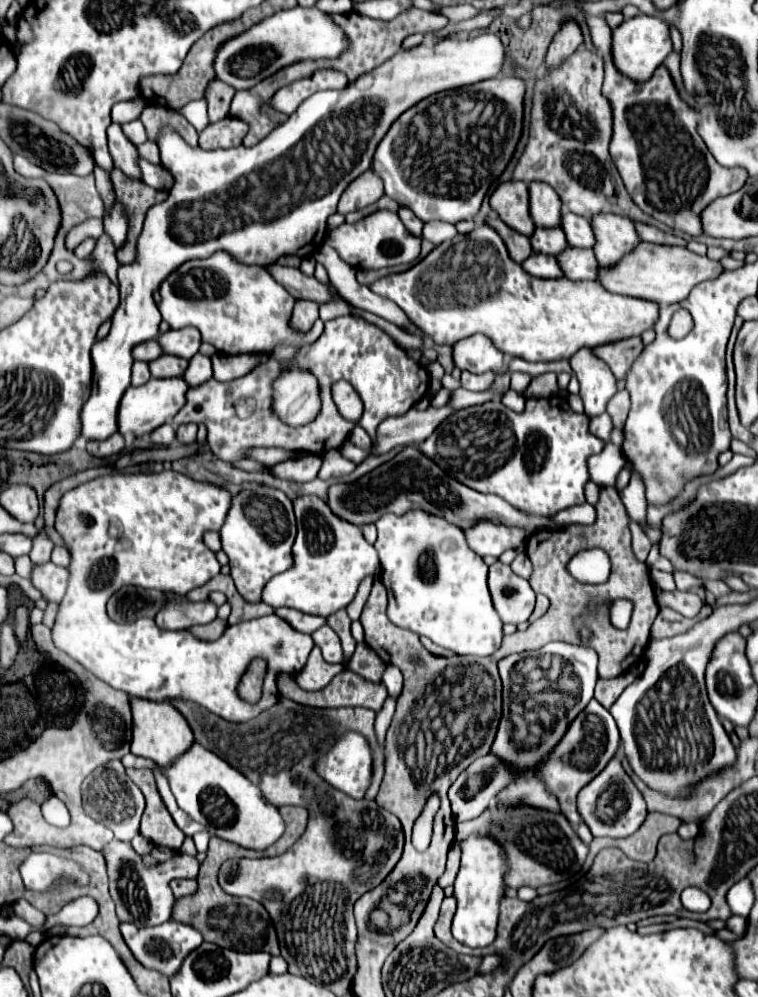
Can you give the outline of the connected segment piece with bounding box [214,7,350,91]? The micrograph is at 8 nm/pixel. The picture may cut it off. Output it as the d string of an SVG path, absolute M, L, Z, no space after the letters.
M294 7L288 11L278 11L270 19L264 19L256 27L250 27L244 35L226 41L218 49L218 59L214 61L216 77L234 89L250 89L260 81L268 79L282 67L306 61L306 59L338 59L350 49L346 33L334 19L320 9Z

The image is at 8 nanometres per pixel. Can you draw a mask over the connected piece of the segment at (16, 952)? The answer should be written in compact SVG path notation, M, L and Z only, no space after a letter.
M12 941L6 949L2 965L10 965L16 969L22 981L28 981L30 967L33 967L33 956L35 949L25 941Z

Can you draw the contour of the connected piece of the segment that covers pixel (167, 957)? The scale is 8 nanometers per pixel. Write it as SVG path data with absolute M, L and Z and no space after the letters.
M174 919L162 923L160 927L144 927L144 929L138 929L138 927L132 925L132 923L120 923L120 933L122 933L126 945L130 947L130 951L134 953L134 957L136 957L144 967L156 969L156 971L160 971L160 973L164 973L164 975L174 975L174 973L180 969L184 957L186 957L190 951L194 951L196 947L200 947L202 941L204 941L202 933L200 933L196 927L192 927L192 925L188 925L188 923L174 921Z

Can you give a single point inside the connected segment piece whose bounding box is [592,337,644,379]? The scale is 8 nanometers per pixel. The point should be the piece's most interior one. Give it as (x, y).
(619, 356)

